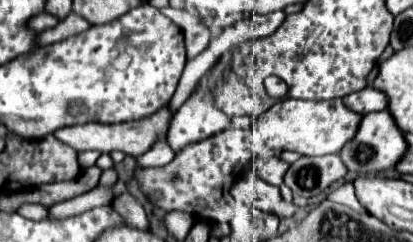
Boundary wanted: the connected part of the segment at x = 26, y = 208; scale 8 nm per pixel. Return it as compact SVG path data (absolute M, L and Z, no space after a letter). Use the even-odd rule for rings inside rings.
M23 204L17 212L23 218L31 218L31 220L39 220L39 218L45 218L47 216L47 208L45 206L39 206L39 204Z

